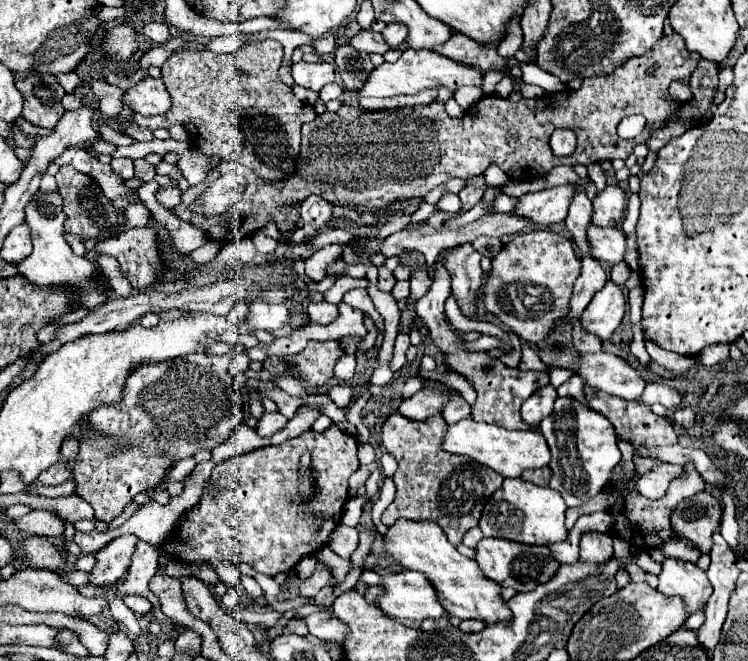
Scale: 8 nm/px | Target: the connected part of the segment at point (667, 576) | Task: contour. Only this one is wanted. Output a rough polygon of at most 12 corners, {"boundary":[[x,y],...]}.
{"boundary":[[663,561],[657,589],[681,597],[689,615],[711,595],[705,571]]}

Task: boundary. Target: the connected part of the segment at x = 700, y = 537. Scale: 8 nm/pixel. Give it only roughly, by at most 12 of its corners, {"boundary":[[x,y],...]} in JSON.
{"boundary":[[701,491],[681,501],[669,519],[677,535],[709,553],[723,509]]}

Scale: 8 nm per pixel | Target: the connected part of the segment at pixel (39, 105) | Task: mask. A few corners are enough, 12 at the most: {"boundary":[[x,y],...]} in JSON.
{"boundary":[[51,75],[15,79],[23,119],[53,129],[65,113]]}

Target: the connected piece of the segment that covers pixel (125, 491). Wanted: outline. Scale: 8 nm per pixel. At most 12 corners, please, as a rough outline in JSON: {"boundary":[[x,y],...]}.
{"boundary":[[233,355],[141,363],[85,439],[75,495],[111,523],[243,421]]}

